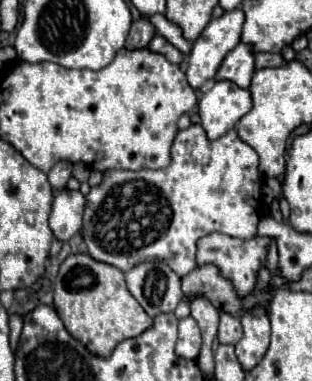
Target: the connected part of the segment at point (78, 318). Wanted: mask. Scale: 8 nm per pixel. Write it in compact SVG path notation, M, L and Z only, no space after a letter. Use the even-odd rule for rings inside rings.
M87 253L69 255L61 263L55 281L55 311L65 323L65 329L93 355L101 357L109 357L117 343L133 339L153 327L153 319L127 291L123 273L113 265L95 261Z

